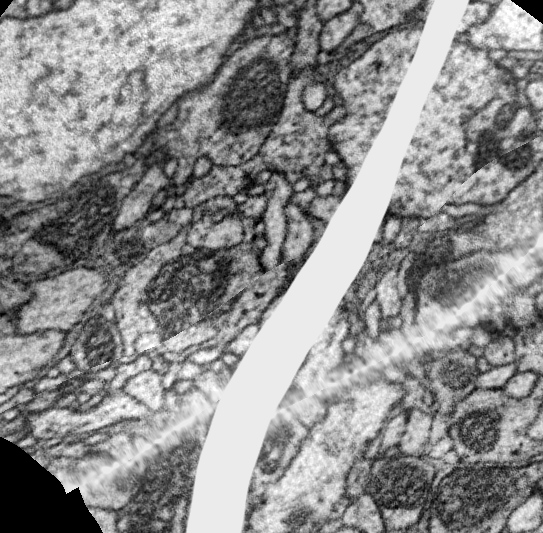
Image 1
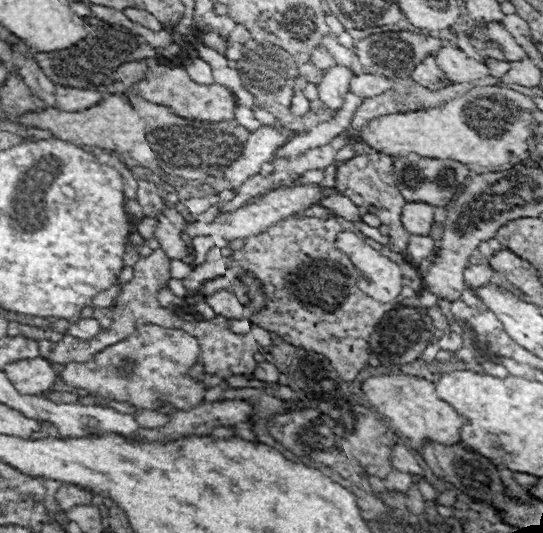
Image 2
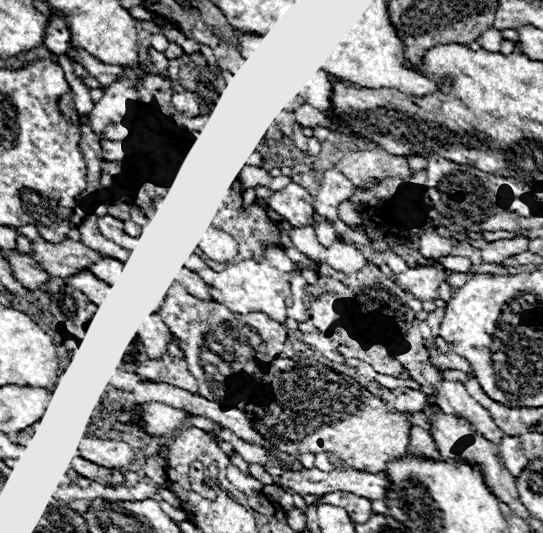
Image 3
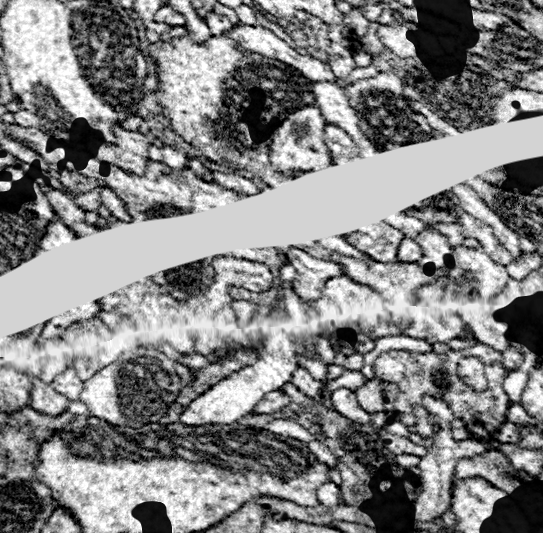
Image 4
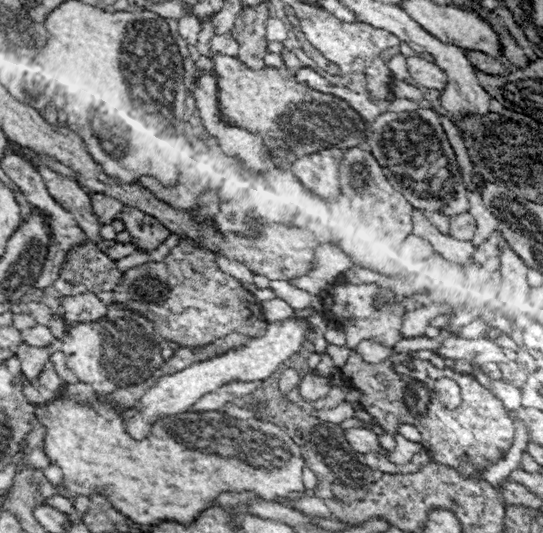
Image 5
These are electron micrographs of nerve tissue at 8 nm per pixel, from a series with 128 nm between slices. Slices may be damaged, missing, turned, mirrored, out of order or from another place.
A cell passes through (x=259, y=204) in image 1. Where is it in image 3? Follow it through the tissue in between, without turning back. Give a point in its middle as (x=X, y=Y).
(x=292, y=202)

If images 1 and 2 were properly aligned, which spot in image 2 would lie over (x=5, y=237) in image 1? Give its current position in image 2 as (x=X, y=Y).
(x=380, y=476)

